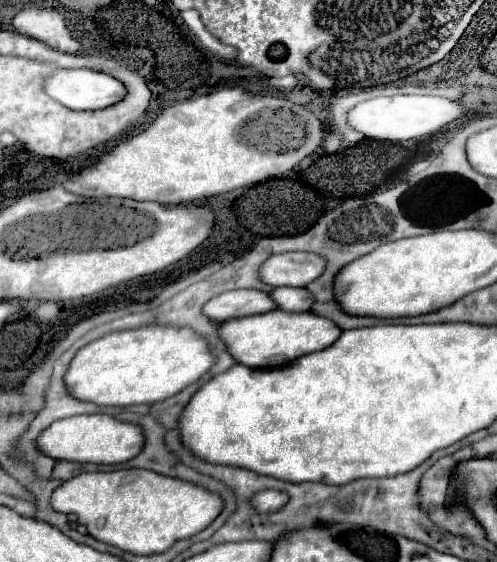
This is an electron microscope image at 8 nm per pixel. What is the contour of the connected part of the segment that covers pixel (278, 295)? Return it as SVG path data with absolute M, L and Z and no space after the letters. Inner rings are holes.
M273 288L269 296L283 312L307 312L311 308L311 294L305 288Z

